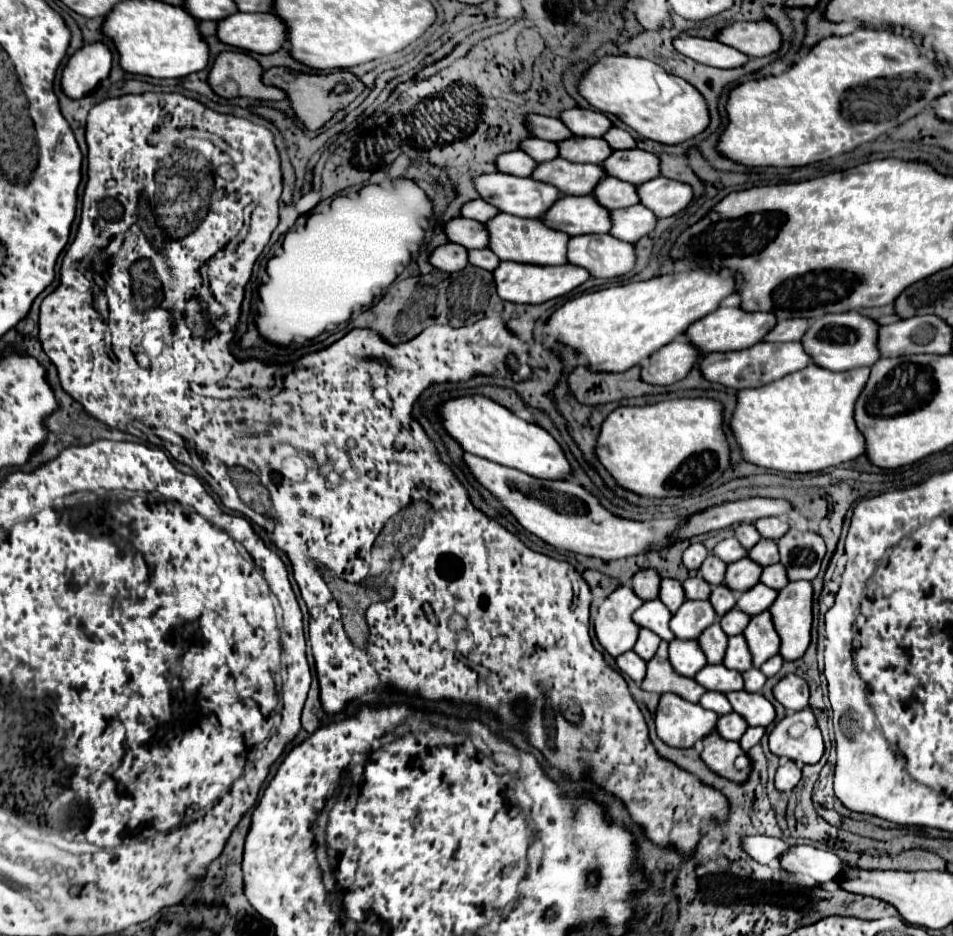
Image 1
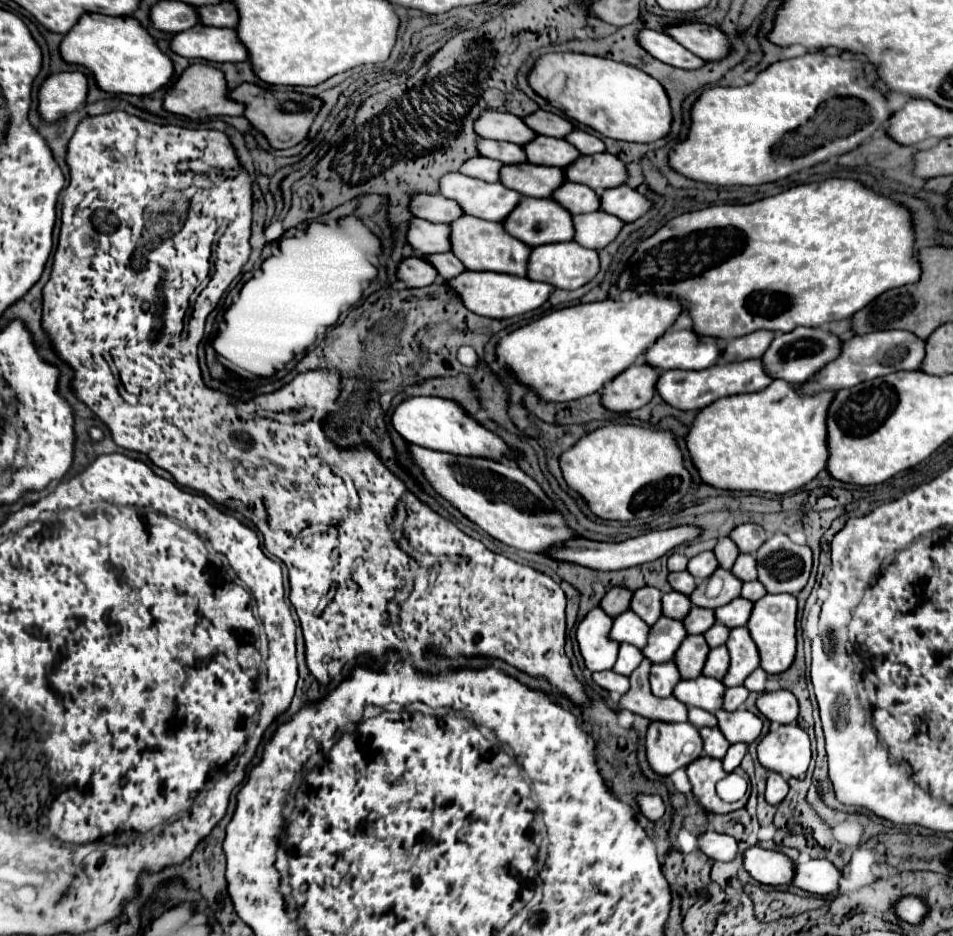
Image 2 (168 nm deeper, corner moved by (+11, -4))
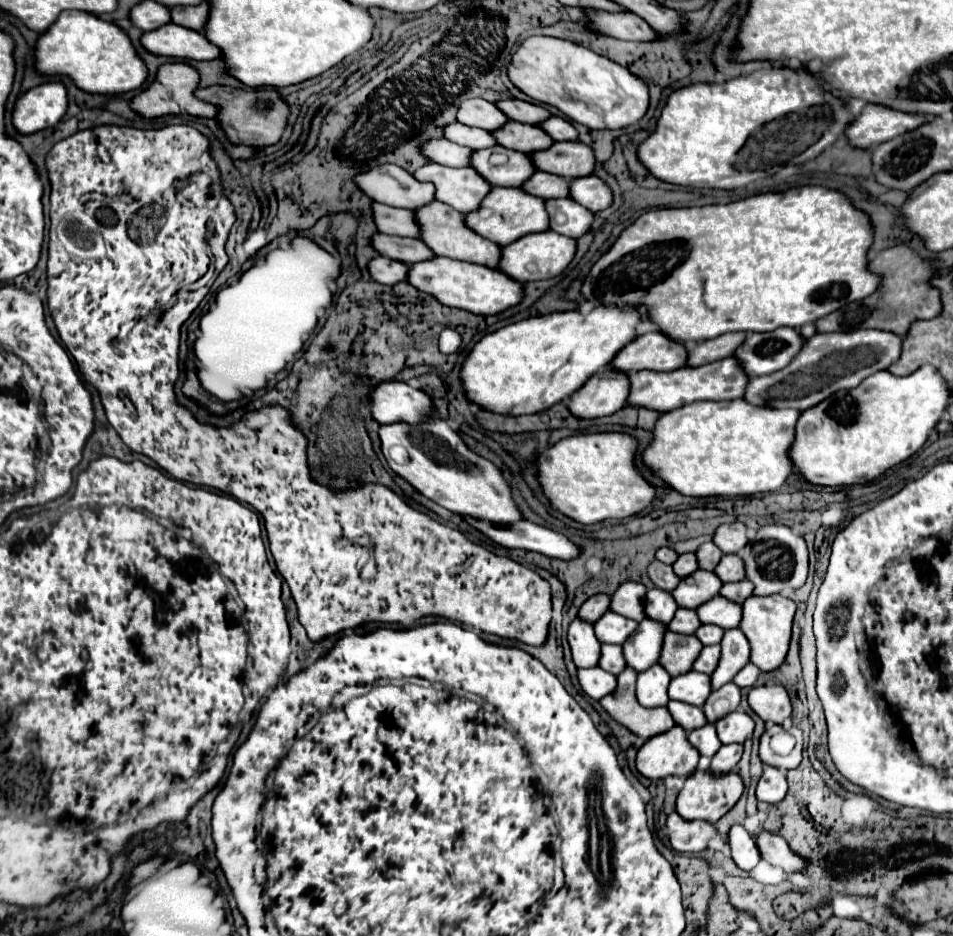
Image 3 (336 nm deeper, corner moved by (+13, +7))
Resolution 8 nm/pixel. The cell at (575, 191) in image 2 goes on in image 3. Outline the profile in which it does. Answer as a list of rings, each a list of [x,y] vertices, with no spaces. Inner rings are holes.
[[[537,171],[537,175],[533,175],[533,179],[529,179],[529,183],[523,183],[525,191],[529,191],[531,195],[537,195],[537,197],[543,197],[543,199],[569,197],[569,187],[571,187],[569,179],[565,179],[561,175],[545,173],[545,171]]]

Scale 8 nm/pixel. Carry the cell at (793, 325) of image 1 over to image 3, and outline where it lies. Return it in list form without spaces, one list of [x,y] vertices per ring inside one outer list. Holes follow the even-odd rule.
[[[737,331],[737,333],[725,333],[719,335],[715,339],[707,339],[707,341],[695,341],[687,345],[689,351],[689,363],[687,365],[705,365],[705,363],[713,363],[717,359],[725,359],[731,357],[737,347],[745,341],[747,333]]]

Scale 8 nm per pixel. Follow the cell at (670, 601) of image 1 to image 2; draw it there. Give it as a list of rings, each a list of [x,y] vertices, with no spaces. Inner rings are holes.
[[[645,586],[639,588],[633,598],[629,608],[639,614],[639,618],[643,618],[643,622],[647,622],[647,626],[653,626],[657,622],[657,618],[661,616],[661,592],[657,588]]]

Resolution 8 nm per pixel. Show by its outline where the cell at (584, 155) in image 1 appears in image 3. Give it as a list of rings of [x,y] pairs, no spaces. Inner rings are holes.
[[[517,121],[505,123],[505,127],[493,131],[493,135],[497,135],[499,145],[521,151],[521,153],[545,151],[547,147],[551,147],[555,143],[553,139],[549,139],[549,135],[541,127],[525,125],[525,123],[517,123]]]

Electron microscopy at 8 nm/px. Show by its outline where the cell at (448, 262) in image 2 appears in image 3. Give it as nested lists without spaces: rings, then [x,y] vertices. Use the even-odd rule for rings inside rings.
[[[377,233],[373,237],[373,247],[377,249],[379,255],[385,255],[389,259],[397,259],[403,263],[419,263],[419,261],[429,261],[435,257],[435,253],[425,247],[421,239],[405,239],[405,237],[391,237]]]

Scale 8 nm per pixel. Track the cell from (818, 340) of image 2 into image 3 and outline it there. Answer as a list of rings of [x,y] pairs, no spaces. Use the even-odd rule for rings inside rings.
[[[779,327],[777,331],[771,333],[751,333],[747,335],[745,343],[735,351],[735,359],[741,359],[741,363],[745,363],[745,371],[749,371],[751,377],[759,377],[759,375],[771,375],[775,371],[785,369],[803,349],[803,345],[807,343],[807,339],[793,327]]]

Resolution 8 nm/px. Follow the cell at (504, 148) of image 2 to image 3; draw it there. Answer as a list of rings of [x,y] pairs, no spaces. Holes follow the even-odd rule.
[[[453,123],[451,127],[445,127],[445,139],[459,143],[459,145],[465,145],[465,147],[473,147],[475,151],[497,145],[497,139],[493,137],[491,131],[467,127],[463,123]]]

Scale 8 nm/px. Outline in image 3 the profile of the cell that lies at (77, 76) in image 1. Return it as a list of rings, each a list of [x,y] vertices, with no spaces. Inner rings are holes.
[[[49,81],[19,97],[13,111],[13,125],[21,133],[35,133],[53,127],[67,111],[67,87],[63,81]]]

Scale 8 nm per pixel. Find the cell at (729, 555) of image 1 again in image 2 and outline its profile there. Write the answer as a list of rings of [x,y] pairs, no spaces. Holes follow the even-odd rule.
[[[701,552],[701,554],[693,556],[693,558],[689,560],[689,566],[687,566],[689,574],[695,576],[697,580],[709,578],[709,576],[715,572],[715,568],[717,568],[717,562],[715,562],[713,552]]]

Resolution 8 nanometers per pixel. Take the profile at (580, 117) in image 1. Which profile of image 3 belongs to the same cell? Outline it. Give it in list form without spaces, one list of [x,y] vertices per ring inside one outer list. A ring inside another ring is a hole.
[[[505,99],[505,101],[499,101],[497,105],[501,107],[501,111],[505,111],[505,115],[509,115],[509,119],[519,121],[519,123],[539,125],[551,117],[551,113],[545,107],[527,103],[527,101],[519,101],[519,99]]]

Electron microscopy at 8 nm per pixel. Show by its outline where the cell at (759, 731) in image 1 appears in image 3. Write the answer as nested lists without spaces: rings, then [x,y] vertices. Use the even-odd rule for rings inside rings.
[[[731,743],[731,745],[723,745],[711,759],[709,769],[717,771],[717,773],[727,773],[733,771],[733,767],[737,765],[737,761],[741,759],[743,753],[743,745],[739,743]]]

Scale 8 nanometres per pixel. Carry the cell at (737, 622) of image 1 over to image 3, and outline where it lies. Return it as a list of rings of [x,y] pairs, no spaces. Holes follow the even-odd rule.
[[[701,625],[699,629],[697,629],[697,637],[699,637],[699,641],[703,643],[703,645],[715,645],[715,643],[719,643],[721,641],[721,637],[723,637],[723,629],[719,627],[719,625]]]

